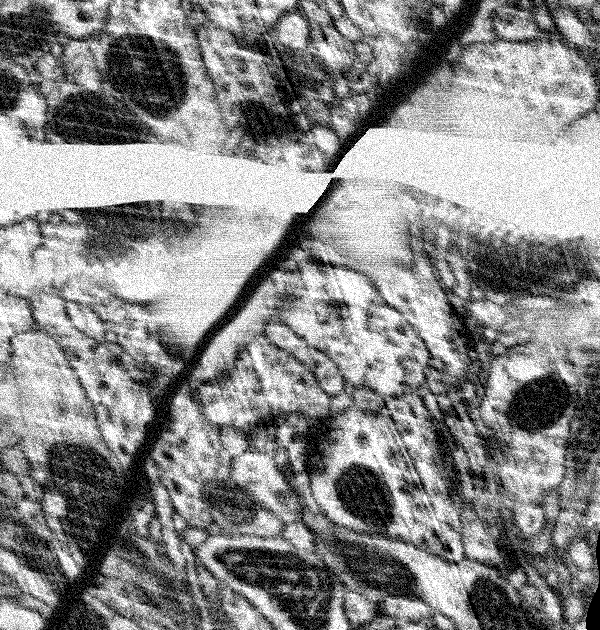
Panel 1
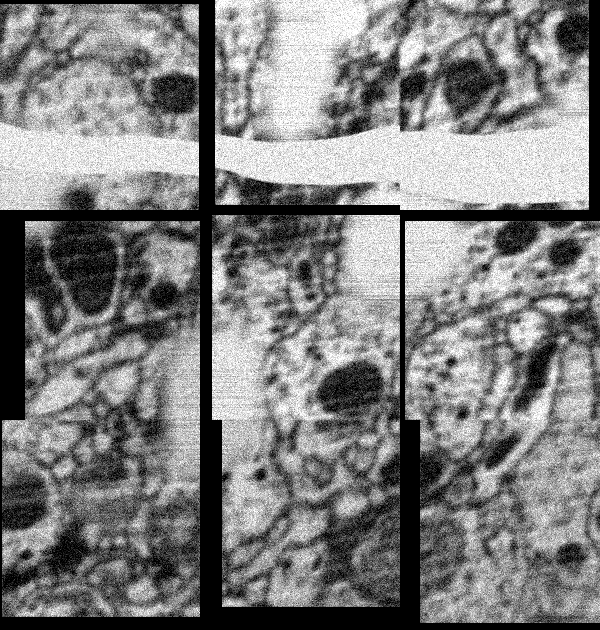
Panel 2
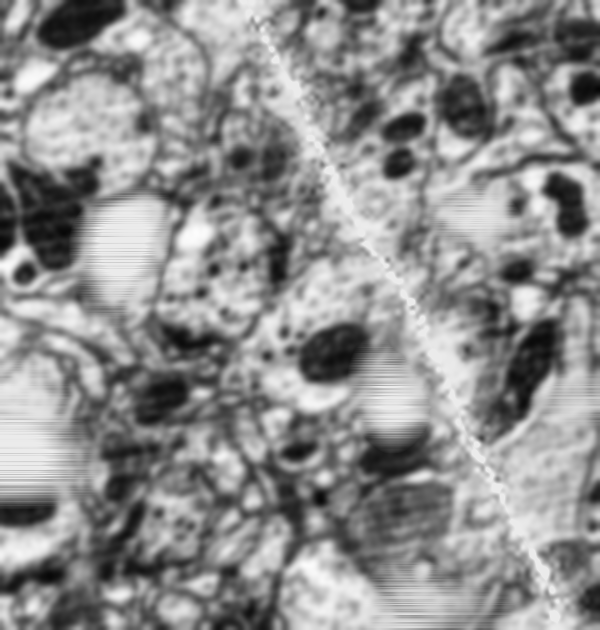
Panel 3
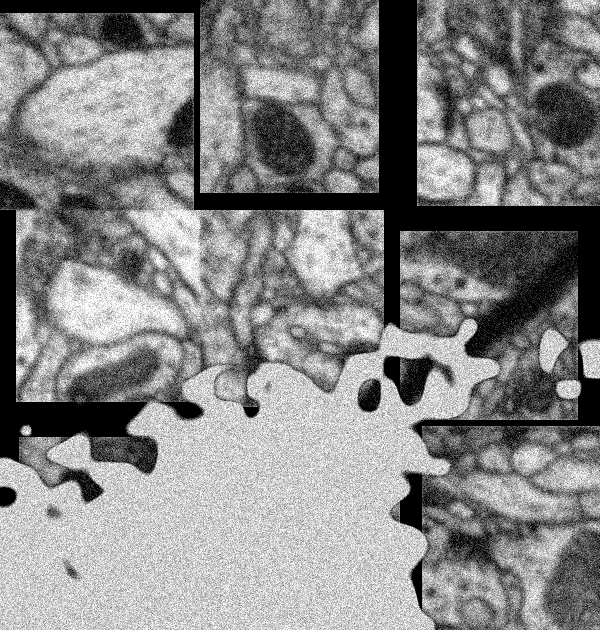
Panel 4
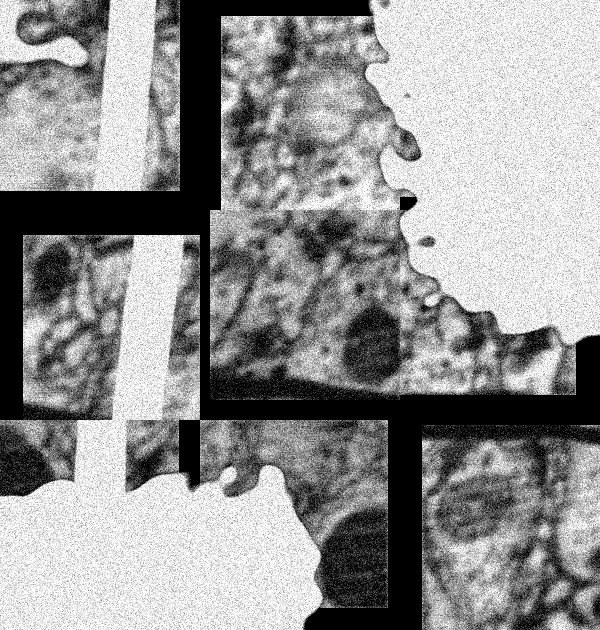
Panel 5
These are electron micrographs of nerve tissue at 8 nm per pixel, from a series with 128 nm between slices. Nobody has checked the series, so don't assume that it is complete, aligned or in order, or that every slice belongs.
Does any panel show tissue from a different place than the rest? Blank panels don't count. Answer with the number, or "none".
4

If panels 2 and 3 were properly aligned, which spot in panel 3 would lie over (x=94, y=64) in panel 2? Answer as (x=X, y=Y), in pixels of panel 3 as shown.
(x=89, y=77)

